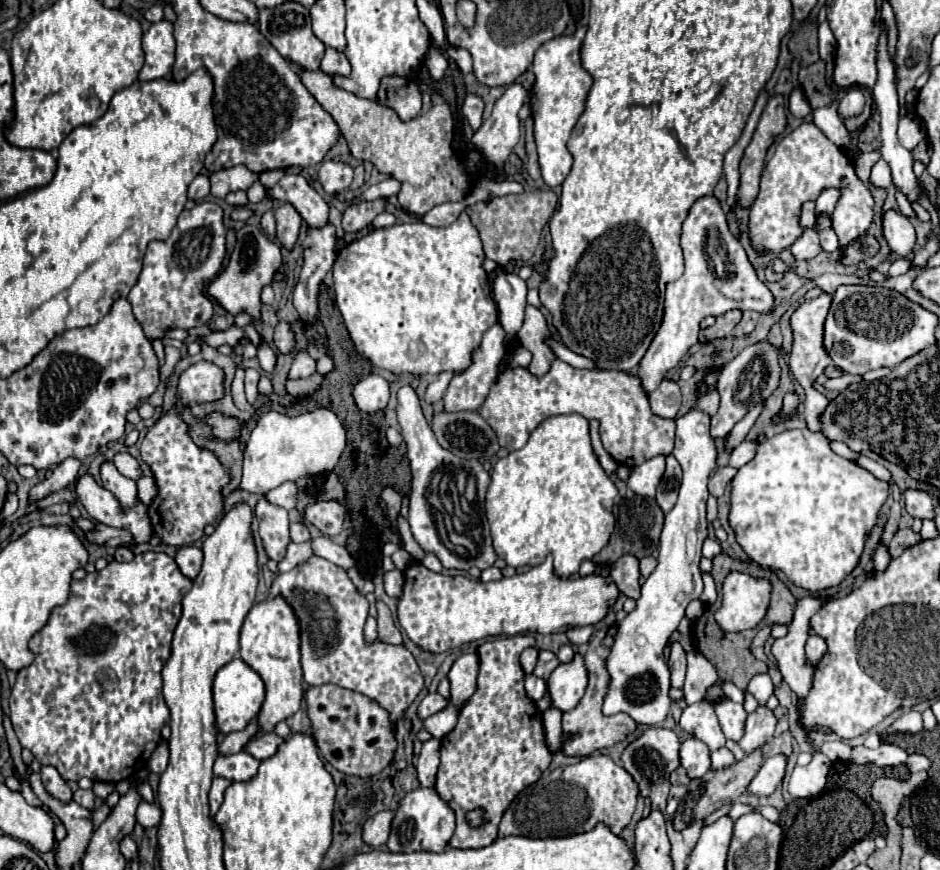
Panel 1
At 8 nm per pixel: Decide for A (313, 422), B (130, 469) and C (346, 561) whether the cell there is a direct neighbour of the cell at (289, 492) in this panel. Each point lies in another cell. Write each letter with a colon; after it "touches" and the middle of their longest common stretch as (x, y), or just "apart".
A: touches (278, 485)
B: apart
C: apart

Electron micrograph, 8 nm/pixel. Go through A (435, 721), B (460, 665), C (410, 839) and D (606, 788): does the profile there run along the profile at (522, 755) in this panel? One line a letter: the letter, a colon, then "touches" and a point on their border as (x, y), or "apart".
A: touches (454, 726)
B: touches (476, 679)
C: touches (452, 811)
D: touches (514, 799)

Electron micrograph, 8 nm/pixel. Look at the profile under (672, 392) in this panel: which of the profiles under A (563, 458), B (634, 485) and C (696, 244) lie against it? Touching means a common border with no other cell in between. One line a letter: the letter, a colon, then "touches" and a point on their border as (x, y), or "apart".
A: apart
B: apart
C: touches (659, 385)

